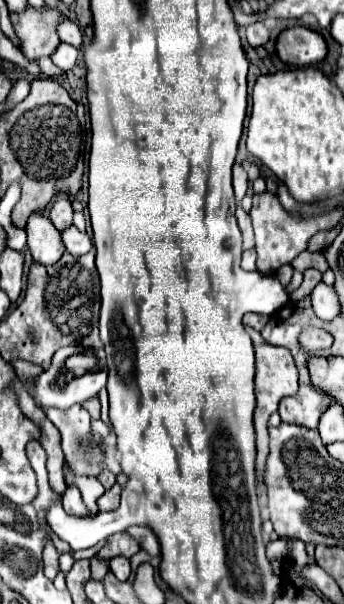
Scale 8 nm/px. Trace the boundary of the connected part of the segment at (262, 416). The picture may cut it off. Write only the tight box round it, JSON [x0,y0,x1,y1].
[247,326,297,488]

